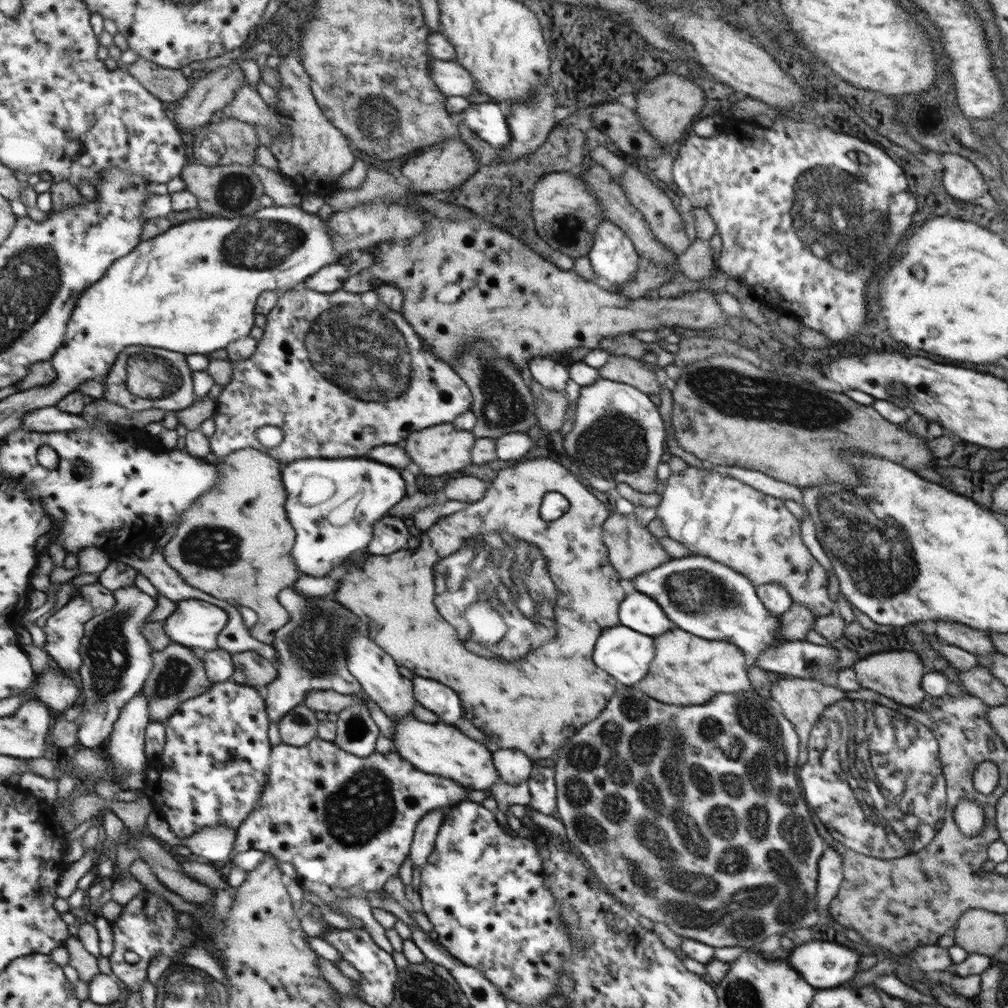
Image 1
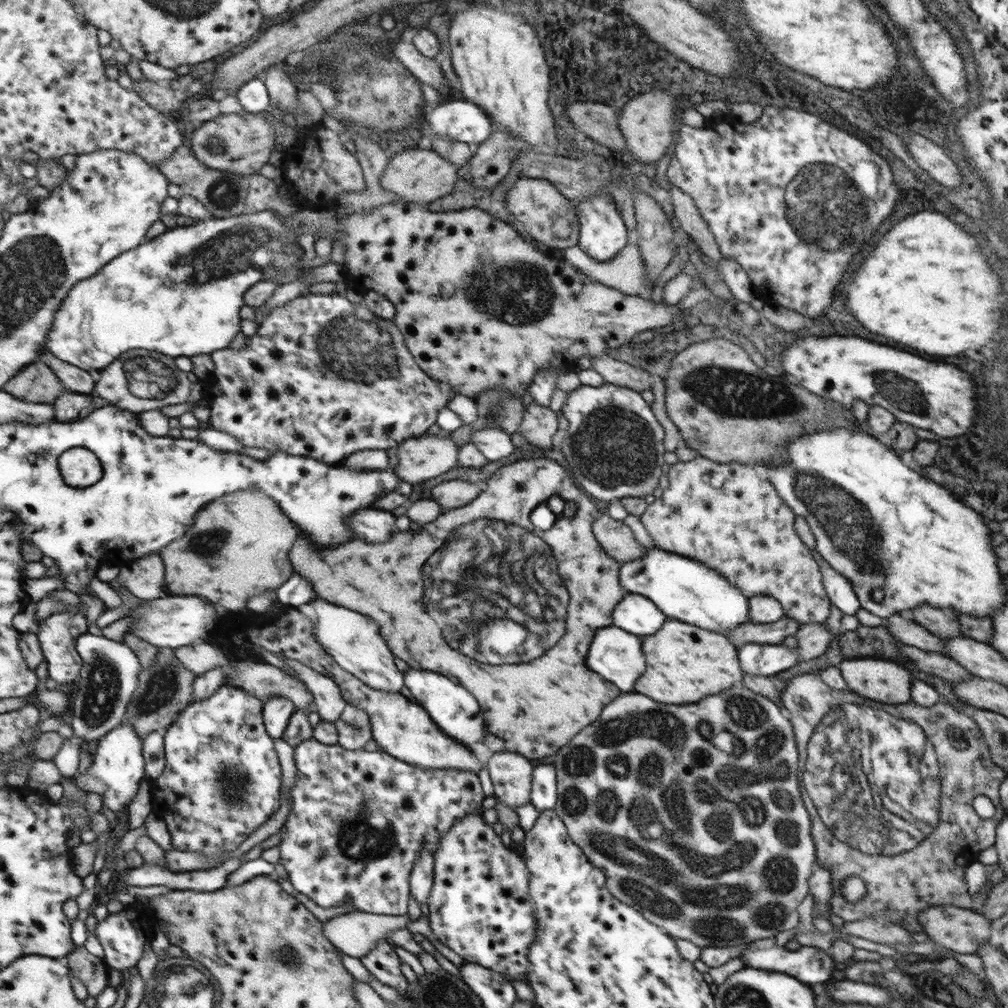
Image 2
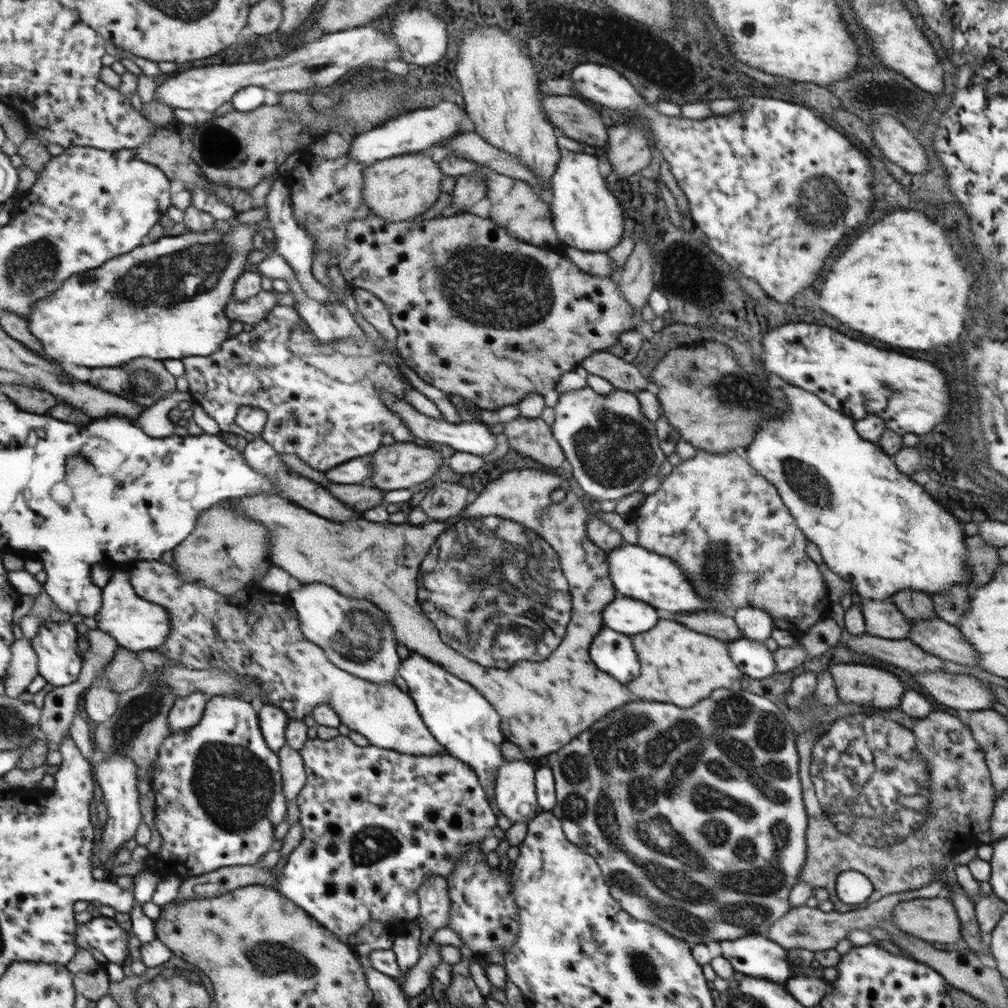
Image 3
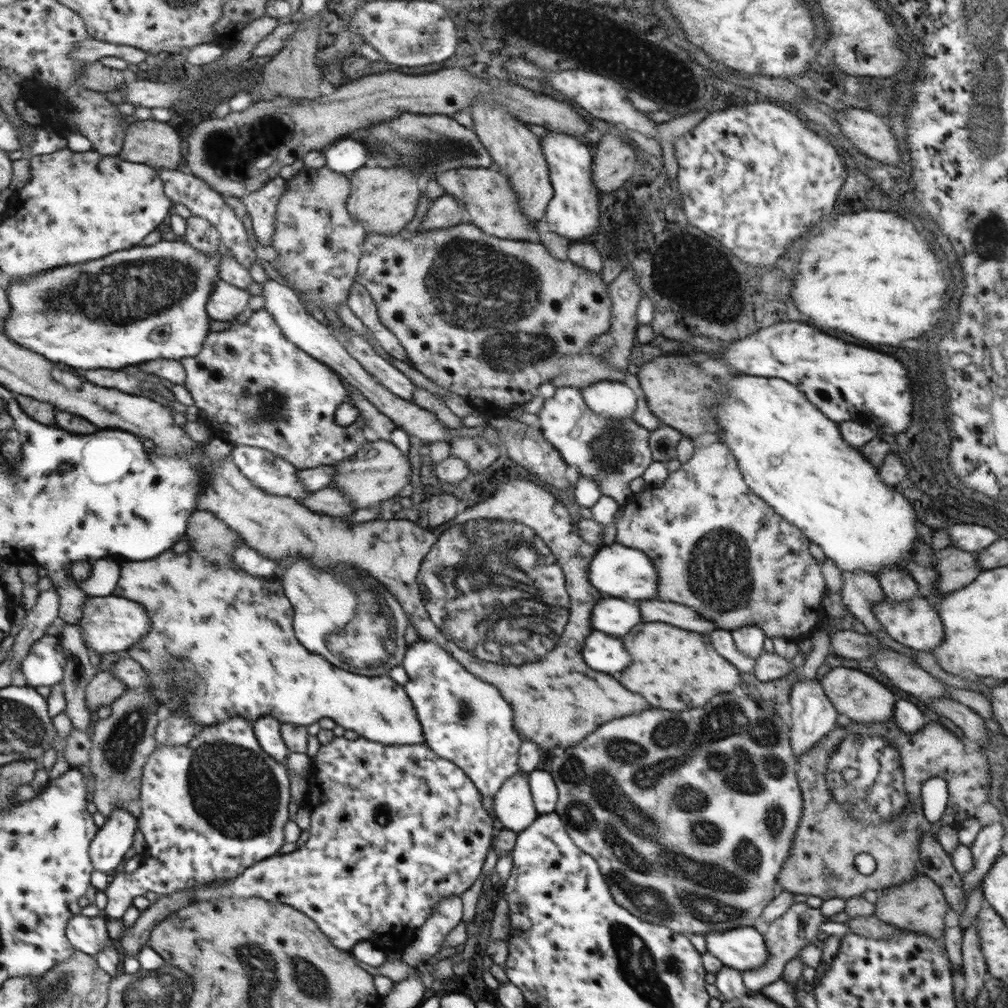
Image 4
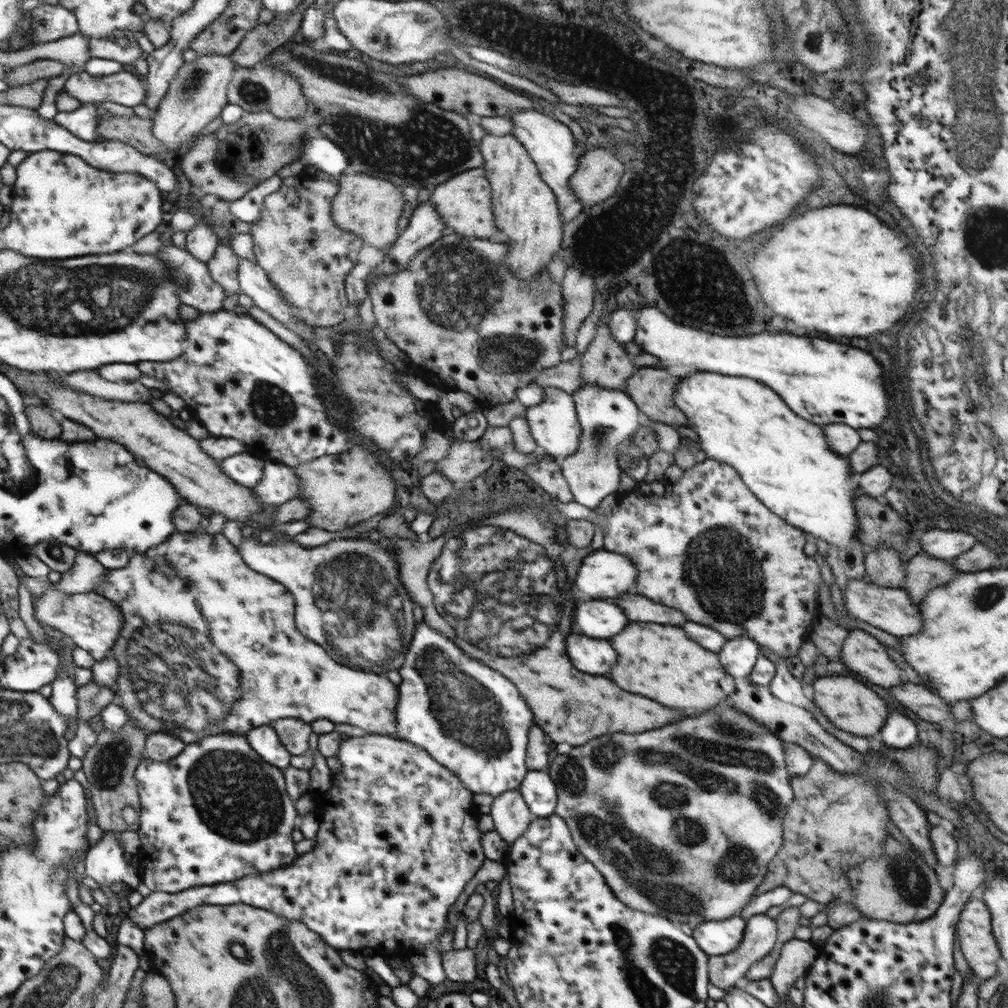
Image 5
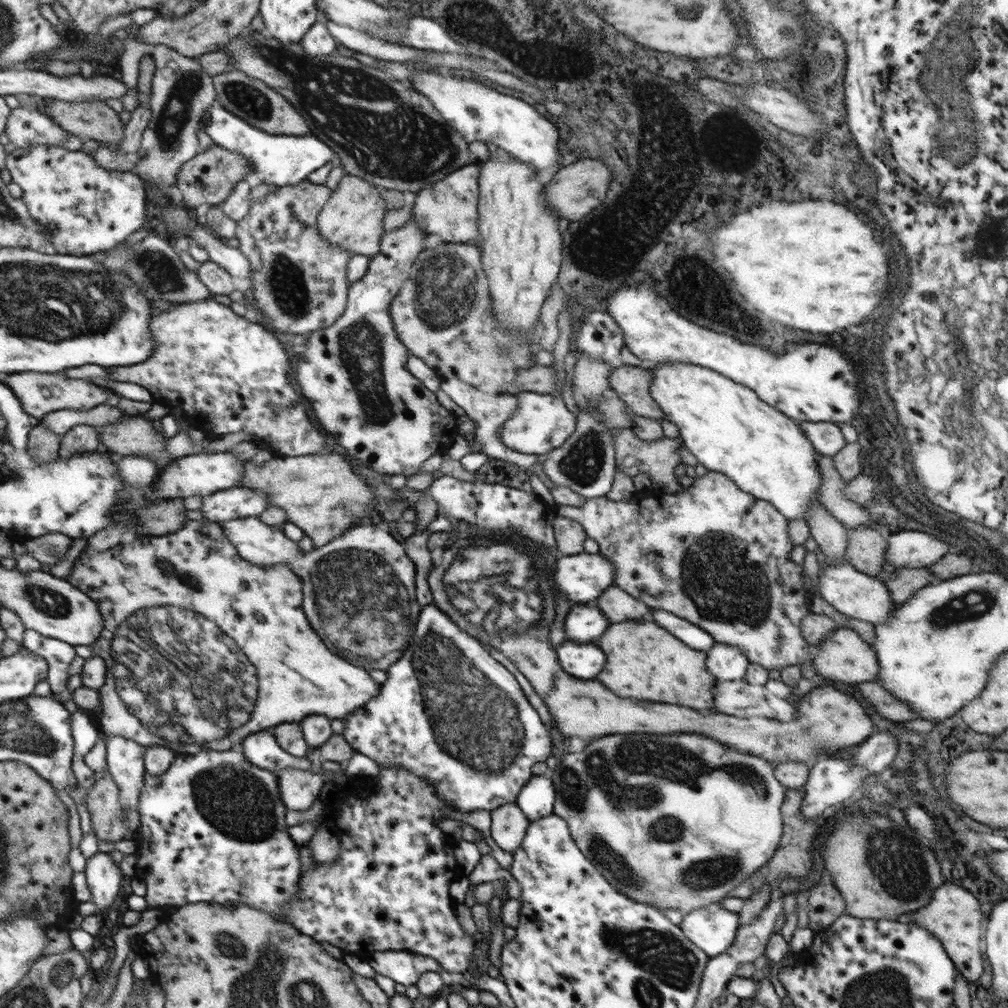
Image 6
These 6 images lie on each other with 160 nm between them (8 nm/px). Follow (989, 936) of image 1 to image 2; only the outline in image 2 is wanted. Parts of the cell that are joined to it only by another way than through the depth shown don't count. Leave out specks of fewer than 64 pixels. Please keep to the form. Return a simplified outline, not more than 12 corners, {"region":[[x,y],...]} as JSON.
{"region":[[957,904],[917,914],[937,948],[974,954],[991,922]]}

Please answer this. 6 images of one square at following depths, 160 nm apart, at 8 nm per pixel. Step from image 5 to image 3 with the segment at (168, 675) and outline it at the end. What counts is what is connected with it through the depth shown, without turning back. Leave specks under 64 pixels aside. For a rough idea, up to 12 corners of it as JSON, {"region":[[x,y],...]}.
{"region":[[129,567],[172,616],[176,665],[253,679],[291,719],[329,704],[370,744],[443,755],[414,701],[301,630],[290,593],[225,596]]}

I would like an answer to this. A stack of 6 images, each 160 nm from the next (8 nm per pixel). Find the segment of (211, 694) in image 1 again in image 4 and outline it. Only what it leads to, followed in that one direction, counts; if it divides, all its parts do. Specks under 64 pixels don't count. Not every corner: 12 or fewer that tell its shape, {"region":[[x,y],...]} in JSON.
{"region":[[254,723],[147,759],[146,854],[104,892],[235,879],[286,842],[287,766]]}

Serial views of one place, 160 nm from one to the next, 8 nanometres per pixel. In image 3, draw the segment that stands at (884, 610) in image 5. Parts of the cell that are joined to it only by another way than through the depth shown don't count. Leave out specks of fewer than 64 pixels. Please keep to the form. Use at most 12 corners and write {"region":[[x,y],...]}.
{"region":[[939,617],[910,620],[921,650],[977,668],[975,649]]}

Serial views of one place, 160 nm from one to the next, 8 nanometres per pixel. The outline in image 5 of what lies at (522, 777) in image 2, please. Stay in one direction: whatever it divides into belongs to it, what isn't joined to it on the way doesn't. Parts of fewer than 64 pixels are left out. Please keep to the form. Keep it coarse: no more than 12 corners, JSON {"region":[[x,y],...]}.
{"region":[[518,788],[493,797],[488,814],[508,846],[533,819]]}

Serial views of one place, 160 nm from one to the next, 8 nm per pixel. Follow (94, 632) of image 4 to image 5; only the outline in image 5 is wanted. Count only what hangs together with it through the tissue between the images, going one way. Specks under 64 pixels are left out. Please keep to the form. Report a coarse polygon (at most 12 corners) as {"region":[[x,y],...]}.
{"region":[[52,583],[35,598],[37,620],[95,660],[111,656],[126,620],[95,591]]}

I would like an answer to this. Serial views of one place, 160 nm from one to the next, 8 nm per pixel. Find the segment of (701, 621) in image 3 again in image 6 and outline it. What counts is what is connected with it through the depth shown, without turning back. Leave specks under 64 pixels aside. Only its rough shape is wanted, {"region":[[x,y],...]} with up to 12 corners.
{"region":[[608,586],[593,604],[610,623],[650,616],[651,607]]}

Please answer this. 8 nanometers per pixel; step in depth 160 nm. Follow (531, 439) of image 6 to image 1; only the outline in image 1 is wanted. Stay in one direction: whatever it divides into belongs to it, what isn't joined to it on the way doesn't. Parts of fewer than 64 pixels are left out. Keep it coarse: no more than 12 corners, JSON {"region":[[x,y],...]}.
{"region":[[580,387],[563,448],[587,484],[657,488],[663,426],[647,394]]}

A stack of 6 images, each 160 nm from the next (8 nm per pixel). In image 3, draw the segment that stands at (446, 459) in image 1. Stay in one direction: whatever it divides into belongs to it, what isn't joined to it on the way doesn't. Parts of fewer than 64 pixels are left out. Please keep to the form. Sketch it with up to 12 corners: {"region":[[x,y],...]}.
{"region":[[395,441],[373,455],[365,484],[388,494],[429,481],[445,463]]}

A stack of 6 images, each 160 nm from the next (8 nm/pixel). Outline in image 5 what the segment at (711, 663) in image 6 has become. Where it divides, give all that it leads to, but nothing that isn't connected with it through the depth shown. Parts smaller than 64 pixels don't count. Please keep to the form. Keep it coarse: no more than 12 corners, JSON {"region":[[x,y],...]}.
{"region":[[748,636],[725,641],[719,664],[747,679],[760,655]]}

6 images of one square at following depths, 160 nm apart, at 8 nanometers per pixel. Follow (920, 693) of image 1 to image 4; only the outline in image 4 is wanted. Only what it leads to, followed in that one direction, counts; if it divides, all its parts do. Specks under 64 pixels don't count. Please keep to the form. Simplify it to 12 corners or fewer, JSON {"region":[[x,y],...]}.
{"region":[[837,667],[818,681],[838,714],[869,725],[895,696],[863,672]]}

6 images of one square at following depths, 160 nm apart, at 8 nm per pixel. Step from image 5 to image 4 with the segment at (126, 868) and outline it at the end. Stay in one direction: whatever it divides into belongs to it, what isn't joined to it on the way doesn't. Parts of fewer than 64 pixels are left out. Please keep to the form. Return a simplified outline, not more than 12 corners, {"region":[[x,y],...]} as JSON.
{"region":[[113,810],[90,846],[96,870],[111,874],[131,850],[138,818]]}

